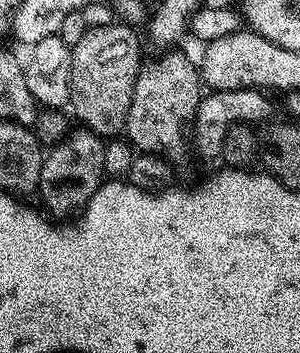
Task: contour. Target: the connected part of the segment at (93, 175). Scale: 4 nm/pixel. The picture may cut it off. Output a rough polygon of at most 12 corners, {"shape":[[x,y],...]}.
{"shape":[[78,129],[45,152],[36,195],[77,216],[104,182],[107,144]]}

